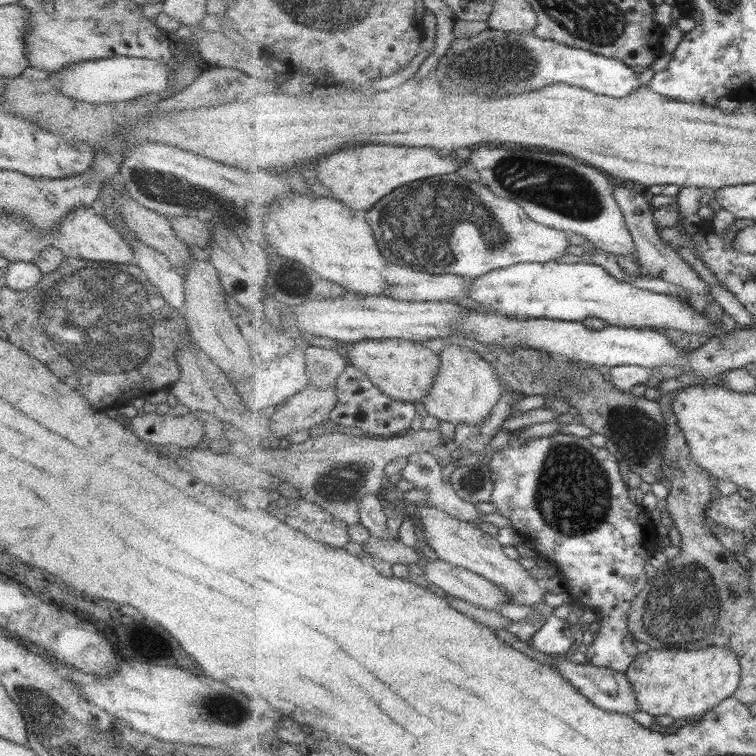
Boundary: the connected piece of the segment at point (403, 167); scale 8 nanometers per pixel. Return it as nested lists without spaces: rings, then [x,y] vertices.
[[[355,146],[345,148],[317,164],[317,179],[329,188],[332,196],[353,210],[369,212],[394,189],[427,178],[451,173],[459,168],[458,161],[446,151],[431,147],[410,146]]]

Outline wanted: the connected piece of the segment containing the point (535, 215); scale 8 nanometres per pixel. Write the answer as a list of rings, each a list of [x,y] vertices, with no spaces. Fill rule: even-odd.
[[[499,145],[495,148],[479,146],[479,150],[472,150],[469,162],[491,186],[491,190],[495,190],[495,194],[518,202],[535,222],[557,230],[571,230],[585,237],[589,245],[600,251],[635,258],[636,263],[639,262],[639,253],[626,216],[615,200],[618,181],[610,174],[603,174],[601,169],[587,164],[579,164],[575,158],[565,154],[538,152],[536,146],[517,145],[506,150],[499,148]]]

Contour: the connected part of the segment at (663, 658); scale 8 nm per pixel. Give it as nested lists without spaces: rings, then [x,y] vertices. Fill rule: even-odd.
[[[726,646],[703,650],[655,650],[641,652],[626,672],[638,698],[638,708],[649,715],[672,719],[703,717],[734,696],[742,681],[739,657]]]

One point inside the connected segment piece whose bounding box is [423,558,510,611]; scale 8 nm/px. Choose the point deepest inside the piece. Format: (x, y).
(461, 583)

